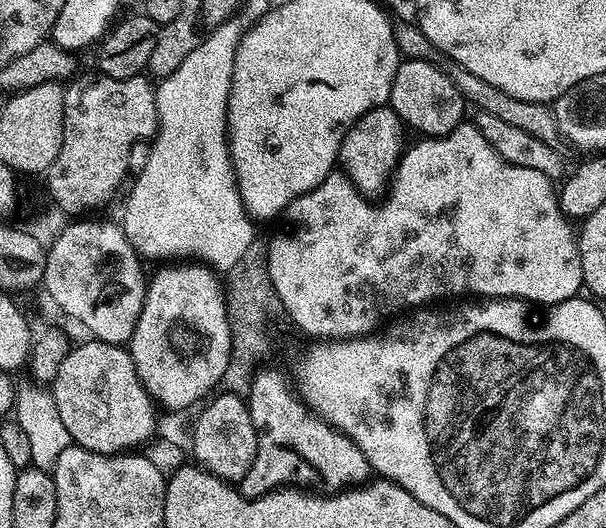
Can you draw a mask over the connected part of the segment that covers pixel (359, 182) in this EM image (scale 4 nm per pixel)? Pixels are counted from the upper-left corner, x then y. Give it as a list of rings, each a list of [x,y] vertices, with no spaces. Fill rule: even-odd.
[[[388,105],[373,108],[349,128],[340,146],[338,163],[358,192],[372,196],[386,189],[404,152],[405,135],[407,130],[404,124]]]

